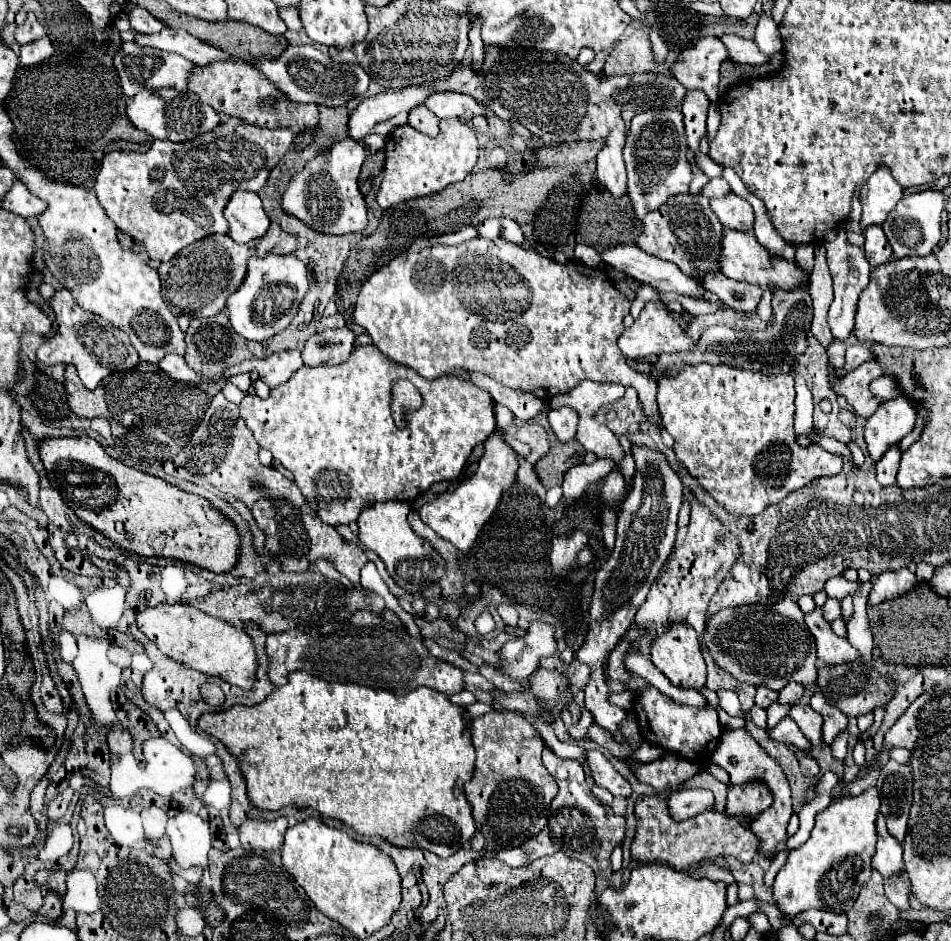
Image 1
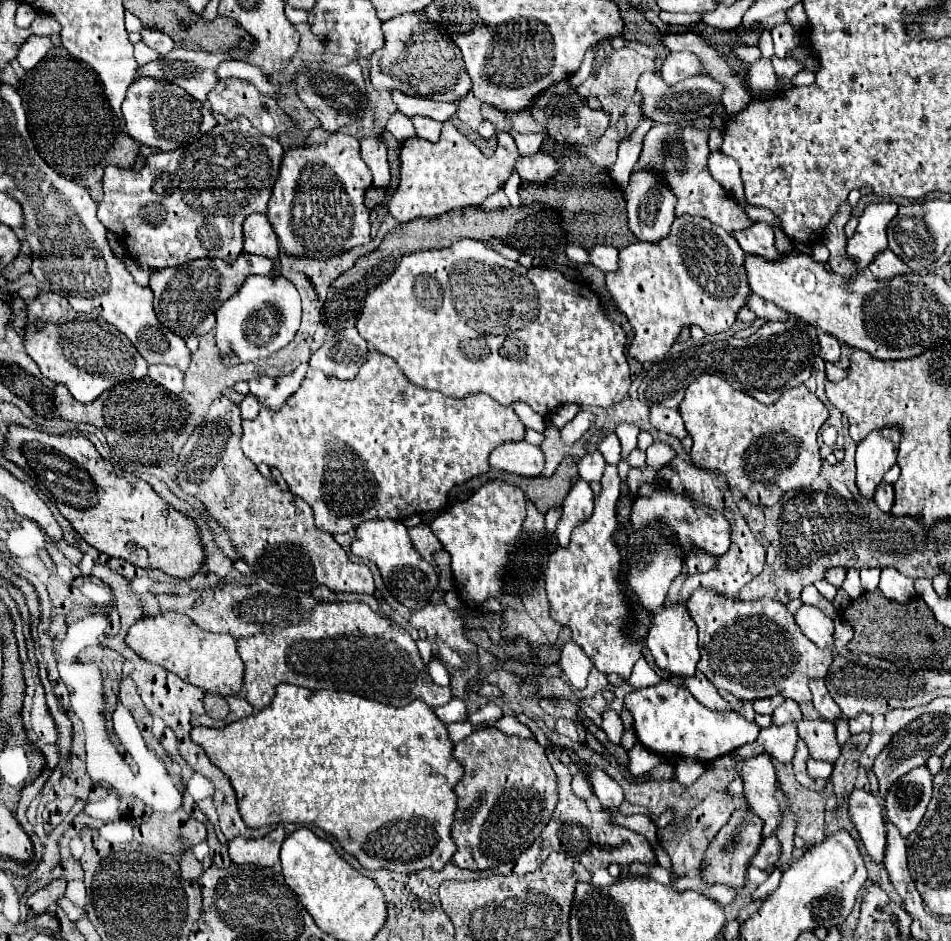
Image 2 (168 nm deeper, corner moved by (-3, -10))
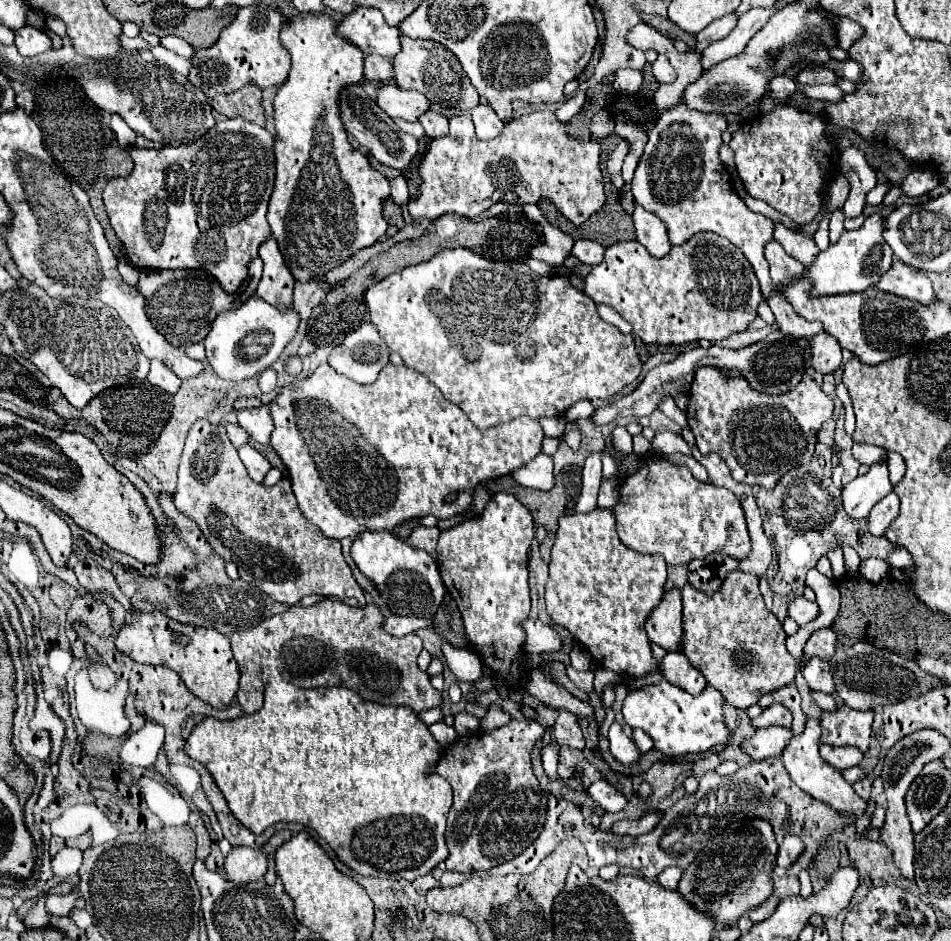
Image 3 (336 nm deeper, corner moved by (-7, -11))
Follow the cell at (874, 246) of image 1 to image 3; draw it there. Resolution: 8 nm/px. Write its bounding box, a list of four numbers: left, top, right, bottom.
[877,259,935,305]

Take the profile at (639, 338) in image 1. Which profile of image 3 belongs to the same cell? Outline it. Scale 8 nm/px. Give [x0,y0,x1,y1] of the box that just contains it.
[585,233,763,345]

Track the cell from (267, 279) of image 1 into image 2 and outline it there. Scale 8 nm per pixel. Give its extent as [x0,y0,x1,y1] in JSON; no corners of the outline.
[215,274,301,364]

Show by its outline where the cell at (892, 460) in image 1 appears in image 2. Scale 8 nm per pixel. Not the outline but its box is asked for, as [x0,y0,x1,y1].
[875,482,893,512]

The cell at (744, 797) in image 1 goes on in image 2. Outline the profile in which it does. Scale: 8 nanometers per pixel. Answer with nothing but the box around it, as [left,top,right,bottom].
[703,812,763,888]

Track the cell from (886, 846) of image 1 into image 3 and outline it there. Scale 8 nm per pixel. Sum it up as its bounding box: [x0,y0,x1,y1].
[781,717,867,815]

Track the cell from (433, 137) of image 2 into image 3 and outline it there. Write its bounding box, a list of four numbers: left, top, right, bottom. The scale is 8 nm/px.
[419,111,449,139]

